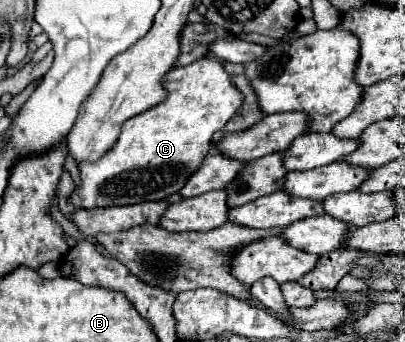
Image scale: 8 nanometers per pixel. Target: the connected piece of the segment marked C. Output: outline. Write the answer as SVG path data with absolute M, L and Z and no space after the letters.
M202 58L188 66L172 68L170 74L162 78L162 84L168 92L164 102L146 110L146 114L128 118L122 124L122 132L116 144L102 158L98 158L96 162L78 164L80 186L74 188L70 196L70 202L74 204L74 208L80 208L80 202L84 202L84 208L138 204L138 202L148 202L148 200L162 200L178 192L182 182L186 182L190 174L198 170L198 166L202 164L202 158L208 154L210 144L212 144L212 134L220 130L234 116L234 110L238 110L238 106L242 104L242 94L234 88L222 64L212 58Z

